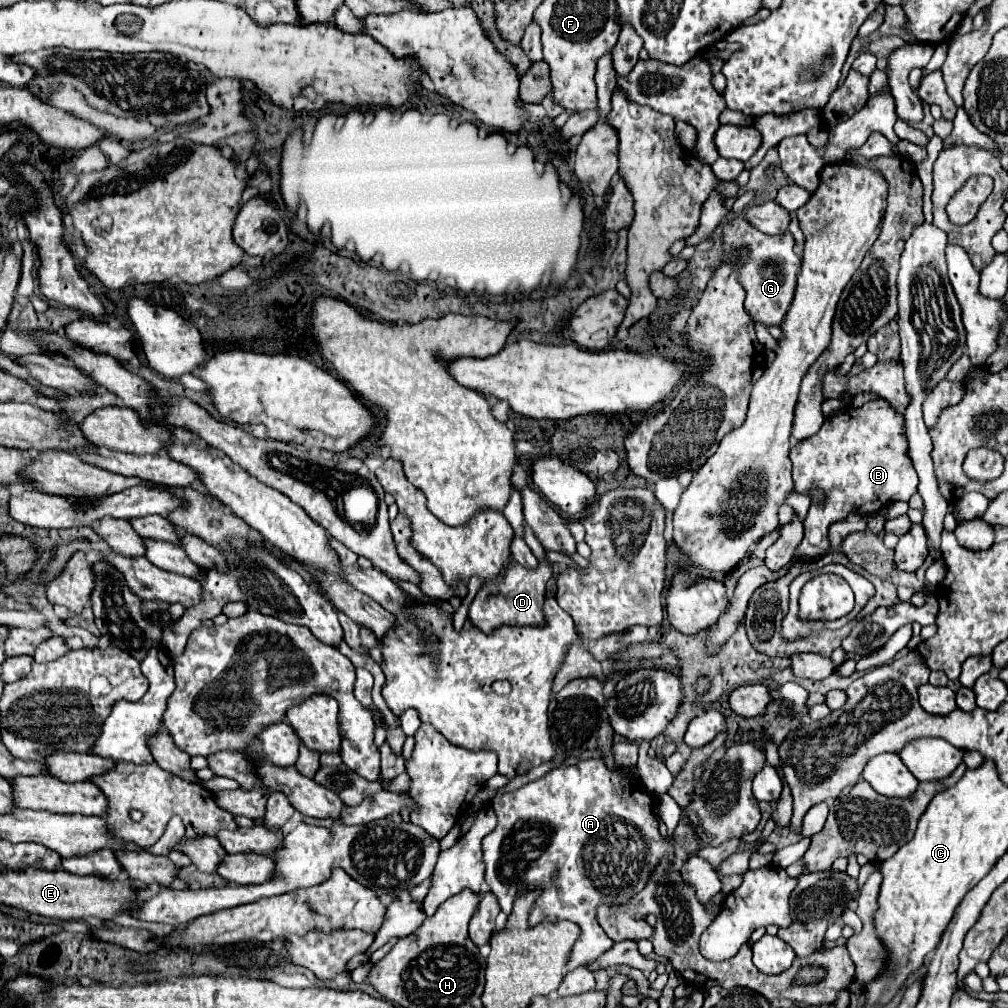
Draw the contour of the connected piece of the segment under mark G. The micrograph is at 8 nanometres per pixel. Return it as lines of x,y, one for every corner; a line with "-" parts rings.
745,217
735,219
733,223
725,225
725,253
737,247
747,245
751,249
751,259
743,265
741,271
741,283
747,291
745,297
745,311
751,315
753,321
759,321
767,327
781,325
783,317
791,305
793,293
795,293
795,281
801,267
801,259
793,253
793,237
791,233
785,235
765,235
751,227
751,223
745,221

